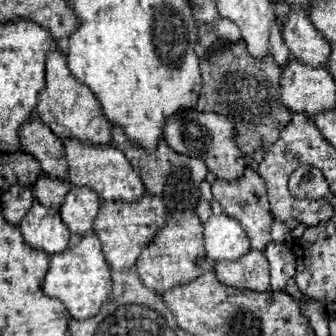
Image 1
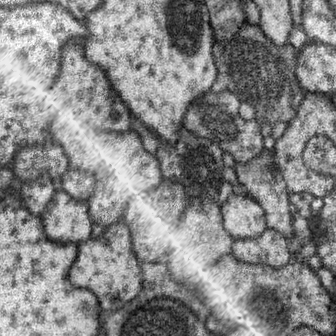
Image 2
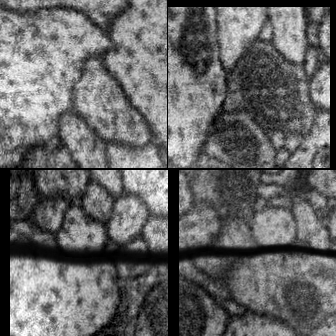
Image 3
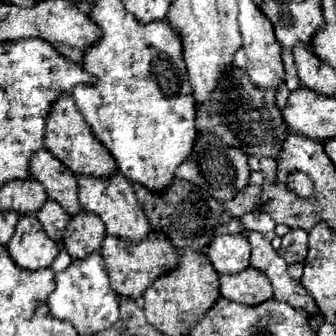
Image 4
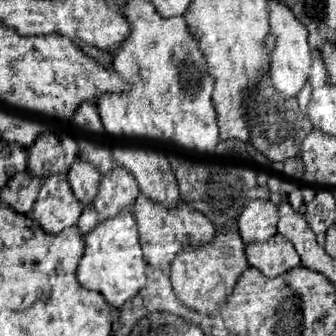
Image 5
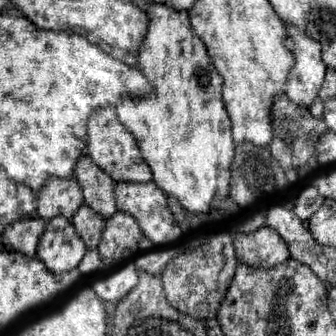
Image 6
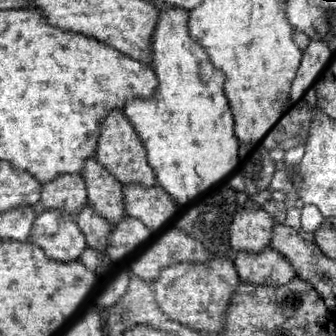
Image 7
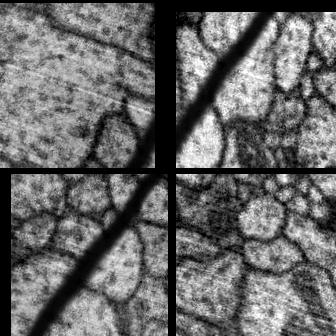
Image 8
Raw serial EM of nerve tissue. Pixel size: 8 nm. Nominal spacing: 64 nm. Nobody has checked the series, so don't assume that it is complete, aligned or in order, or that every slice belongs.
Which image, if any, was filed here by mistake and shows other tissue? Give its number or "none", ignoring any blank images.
none

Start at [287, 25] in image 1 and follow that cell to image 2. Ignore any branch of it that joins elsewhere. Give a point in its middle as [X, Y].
[321, 26]

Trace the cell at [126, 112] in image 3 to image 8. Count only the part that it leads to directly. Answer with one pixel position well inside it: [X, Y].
[117, 149]

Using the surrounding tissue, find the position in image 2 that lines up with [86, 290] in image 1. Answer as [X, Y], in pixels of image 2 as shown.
[113, 275]

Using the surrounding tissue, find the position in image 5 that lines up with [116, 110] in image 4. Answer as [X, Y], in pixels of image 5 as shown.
[135, 110]

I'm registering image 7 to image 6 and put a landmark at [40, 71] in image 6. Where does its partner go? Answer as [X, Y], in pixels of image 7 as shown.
[42, 67]

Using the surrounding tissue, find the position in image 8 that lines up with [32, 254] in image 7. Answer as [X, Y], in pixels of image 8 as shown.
[59, 256]

